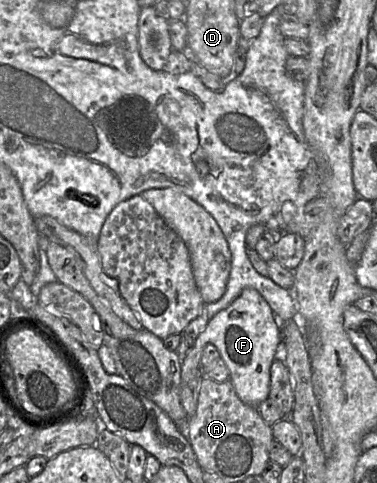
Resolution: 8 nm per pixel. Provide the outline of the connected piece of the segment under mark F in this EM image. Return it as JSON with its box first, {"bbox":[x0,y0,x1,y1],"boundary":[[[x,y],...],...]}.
{"bbox":[181,287,283,408],"boundary":[[[251,287],[244,288],[240,295],[227,308],[219,311],[209,319],[205,330],[198,335],[194,345],[182,361],[181,381],[188,382],[198,375],[203,375],[201,366],[202,351],[206,344],[212,343],[217,347],[229,369],[230,381],[238,397],[245,404],[257,408],[269,396],[270,369],[274,359],[279,356],[279,344],[282,342],[282,329],[283,325],[259,291]]]}

